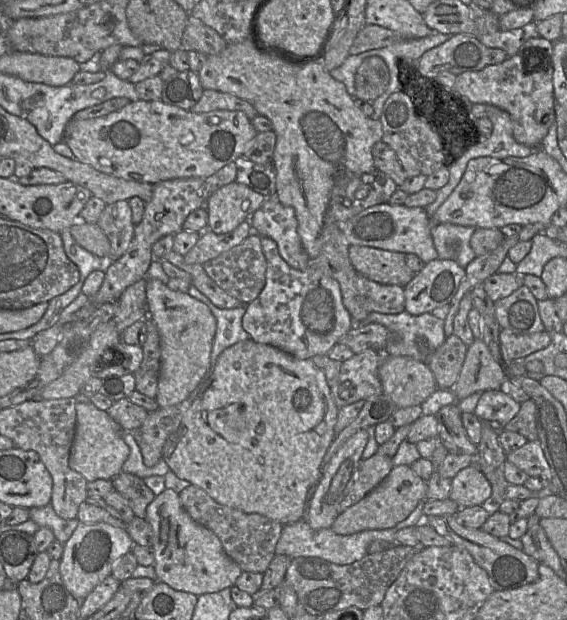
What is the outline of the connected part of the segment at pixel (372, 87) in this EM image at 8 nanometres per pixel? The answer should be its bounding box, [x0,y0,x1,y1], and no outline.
[354,56,389,103]

